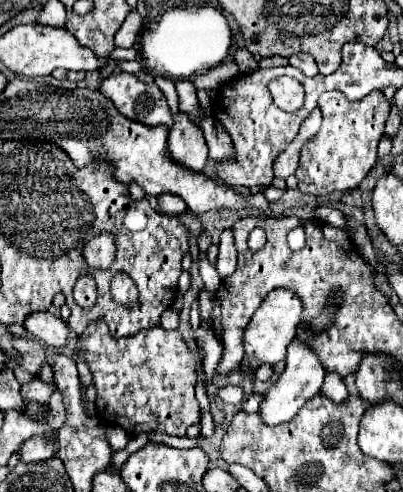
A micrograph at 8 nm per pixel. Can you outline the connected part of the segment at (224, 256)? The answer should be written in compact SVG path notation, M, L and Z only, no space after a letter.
M225 230L221 234L221 242L219 242L219 258L217 258L217 272L221 276L221 280L227 280L237 266L237 250L233 244L233 234L231 230Z

